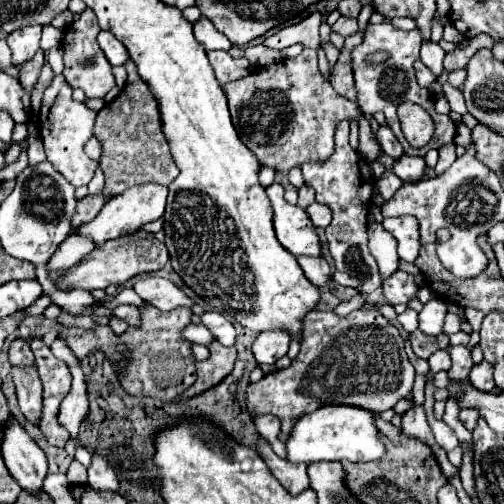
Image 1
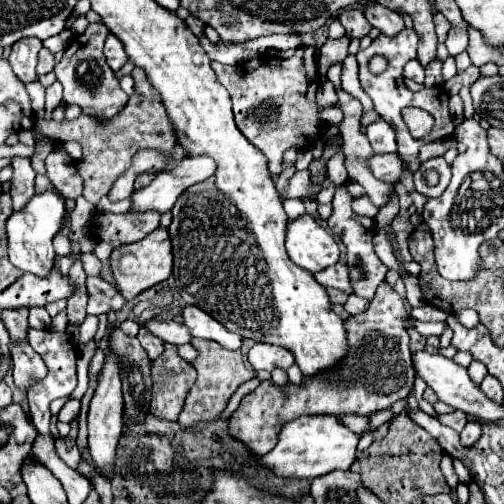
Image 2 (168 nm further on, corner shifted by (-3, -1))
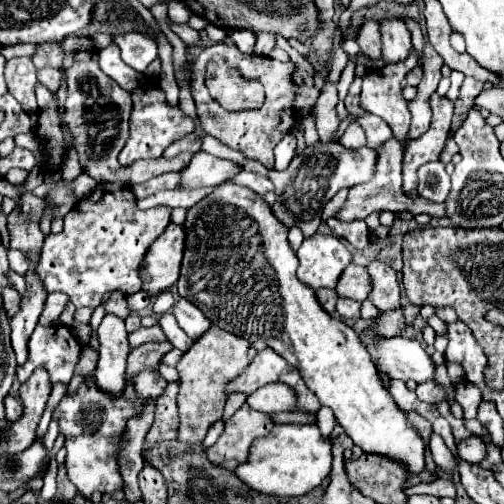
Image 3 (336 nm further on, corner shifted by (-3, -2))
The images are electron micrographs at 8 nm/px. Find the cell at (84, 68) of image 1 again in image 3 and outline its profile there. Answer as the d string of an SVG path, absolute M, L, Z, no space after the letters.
M77 52L73 56L71 68L65 70L67 74L67 100L65 100L65 114L63 124L69 130L71 144L77 150L79 164L83 172L97 182L123 182L123 184L141 184L153 176L159 176L157 172L147 172L143 164L121 168L117 162L119 152L123 150L127 138L129 138L129 114L131 114L131 94L123 90L117 82L111 82L101 70L99 70L99 58L97 52Z

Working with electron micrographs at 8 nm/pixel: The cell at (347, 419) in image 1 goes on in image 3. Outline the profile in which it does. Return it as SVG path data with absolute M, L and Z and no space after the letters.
M279 424L273 426L267 436L253 440L247 462L239 464L233 472L243 484L259 494L303 496L321 486L321 482L329 476L331 460L331 440L323 438L317 426Z

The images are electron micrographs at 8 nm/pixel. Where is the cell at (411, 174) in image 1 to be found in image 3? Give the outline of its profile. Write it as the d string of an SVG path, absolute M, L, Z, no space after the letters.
M315 142L313 146L307 146L301 156L295 156L287 170L265 170L263 174L269 176L269 180L275 186L275 204L271 206L275 218L285 228L299 226L303 236L313 236L321 224L321 214L325 204L341 190L351 188L355 184L367 182L375 168L377 152L371 148L359 148L359 150L347 150L339 142Z

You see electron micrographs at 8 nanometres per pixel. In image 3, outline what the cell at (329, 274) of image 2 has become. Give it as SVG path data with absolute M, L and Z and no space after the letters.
M347 266L347 272L343 272L343 278L339 278L339 286L337 286L337 294L339 296L351 296L359 302L367 300L371 292L371 276L367 272L367 268L363 266Z

